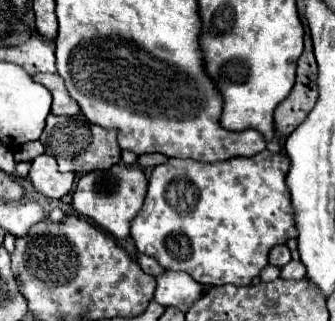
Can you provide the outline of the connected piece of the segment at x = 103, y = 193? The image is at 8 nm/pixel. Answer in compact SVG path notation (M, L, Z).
M114 164L108 170L94 170L84 174L72 194L72 210L78 216L90 218L98 228L112 234L116 240L124 240L130 234L130 222L140 212L146 196L148 180L140 168Z

